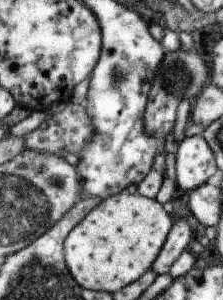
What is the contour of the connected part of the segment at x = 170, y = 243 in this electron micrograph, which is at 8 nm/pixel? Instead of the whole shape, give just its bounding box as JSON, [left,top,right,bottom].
[151,218,193,276]

